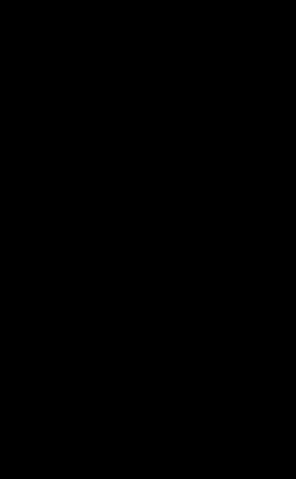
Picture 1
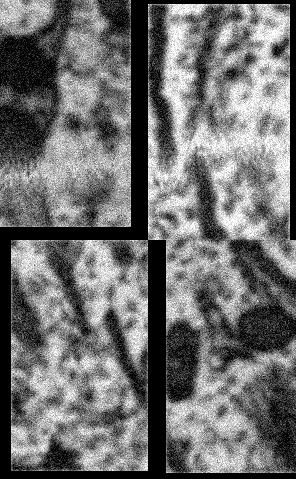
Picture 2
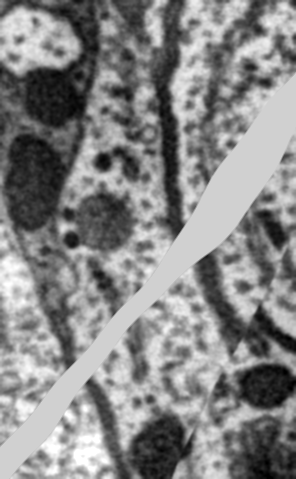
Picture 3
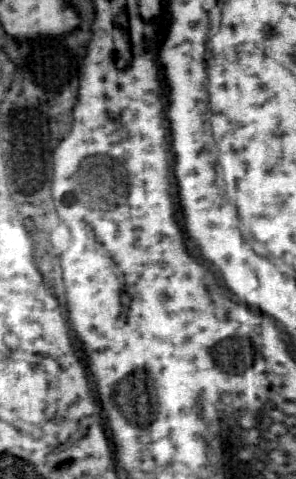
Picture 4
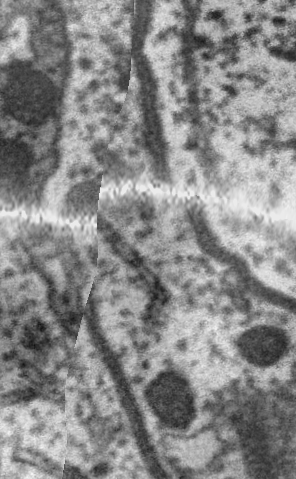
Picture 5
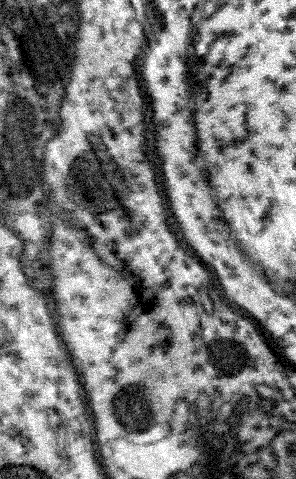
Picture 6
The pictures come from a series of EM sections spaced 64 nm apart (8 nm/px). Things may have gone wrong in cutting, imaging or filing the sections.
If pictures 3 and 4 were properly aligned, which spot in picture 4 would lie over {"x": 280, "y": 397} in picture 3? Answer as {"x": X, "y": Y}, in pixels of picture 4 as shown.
{"x": 251, "y": 365}

